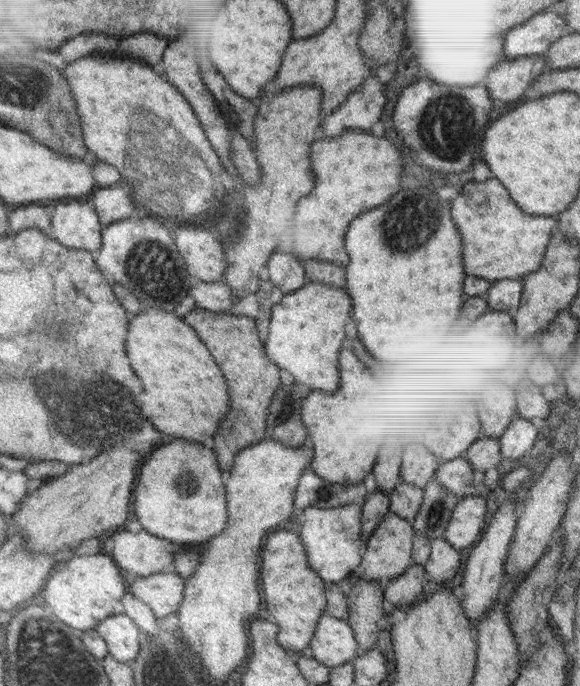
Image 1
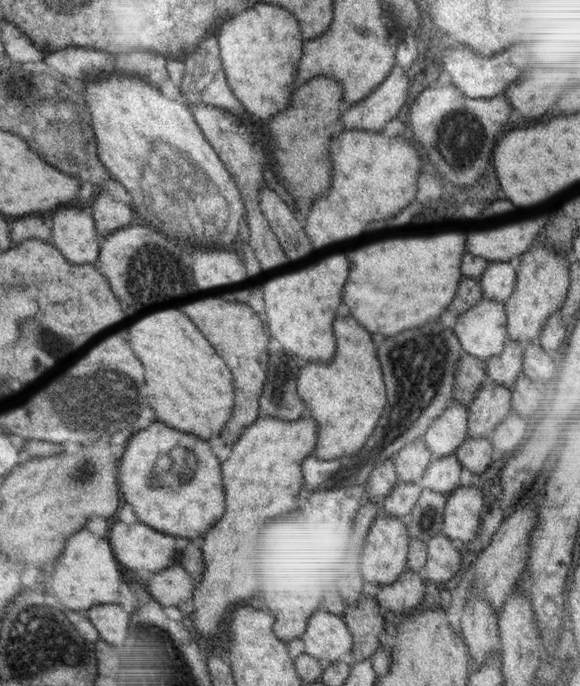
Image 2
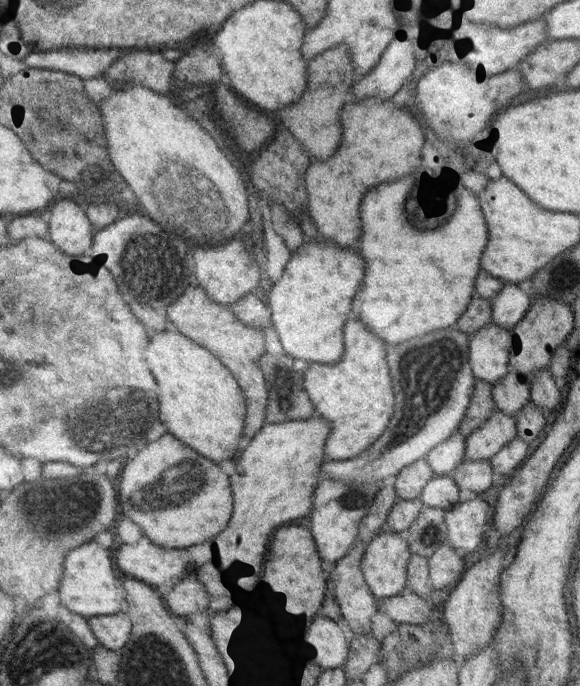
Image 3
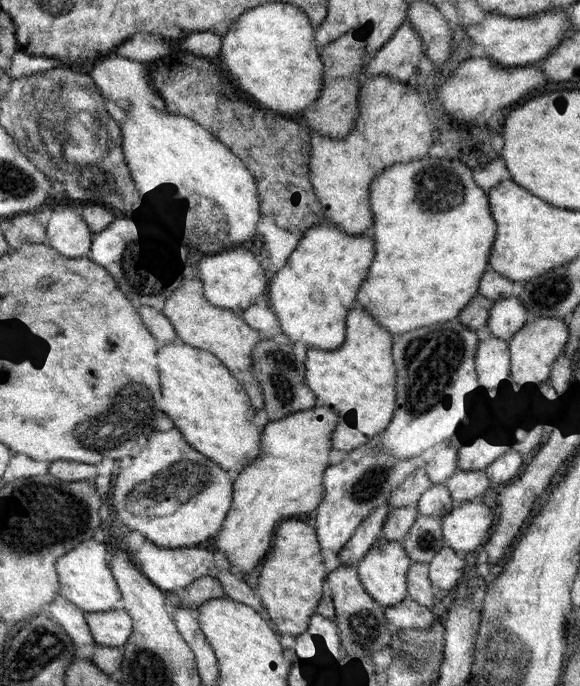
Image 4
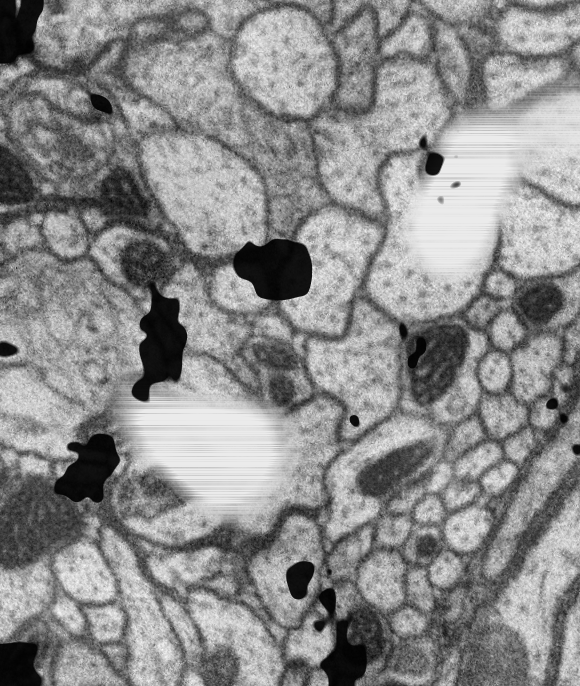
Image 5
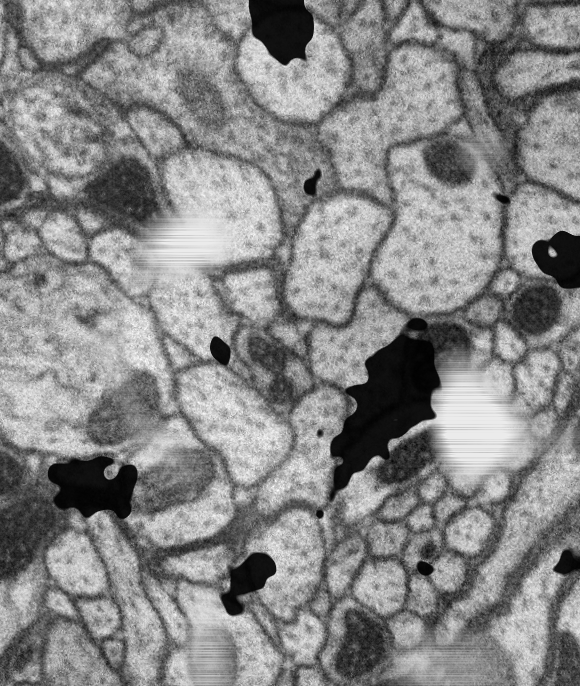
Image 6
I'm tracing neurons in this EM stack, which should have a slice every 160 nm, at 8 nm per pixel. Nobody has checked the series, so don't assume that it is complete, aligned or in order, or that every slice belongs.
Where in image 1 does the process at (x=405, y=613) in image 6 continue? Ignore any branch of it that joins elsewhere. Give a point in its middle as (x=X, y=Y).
(x=407, y=590)

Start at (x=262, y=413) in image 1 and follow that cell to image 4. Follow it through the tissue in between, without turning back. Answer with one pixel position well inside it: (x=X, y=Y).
(x=200, y=324)

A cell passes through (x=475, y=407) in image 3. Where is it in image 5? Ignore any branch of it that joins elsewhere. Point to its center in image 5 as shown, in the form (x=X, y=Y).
(x=467, y=435)

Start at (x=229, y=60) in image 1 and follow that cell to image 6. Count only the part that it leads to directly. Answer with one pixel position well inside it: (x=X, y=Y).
(x=295, y=66)

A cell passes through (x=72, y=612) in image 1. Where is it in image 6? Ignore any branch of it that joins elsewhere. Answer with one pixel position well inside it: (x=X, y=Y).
(x=72, y=559)

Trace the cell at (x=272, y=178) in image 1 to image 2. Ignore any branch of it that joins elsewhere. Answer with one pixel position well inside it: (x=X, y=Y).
(x=299, y=140)

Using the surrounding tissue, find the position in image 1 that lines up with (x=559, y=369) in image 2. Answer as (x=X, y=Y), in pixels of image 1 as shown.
(x=565, y=384)

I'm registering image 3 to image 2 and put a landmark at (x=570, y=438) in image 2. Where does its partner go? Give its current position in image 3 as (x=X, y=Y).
(x=575, y=450)

